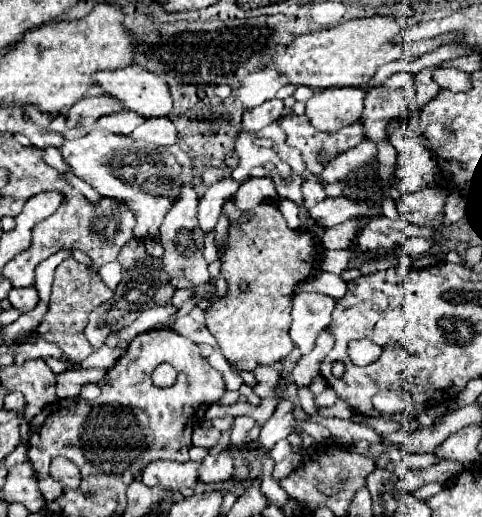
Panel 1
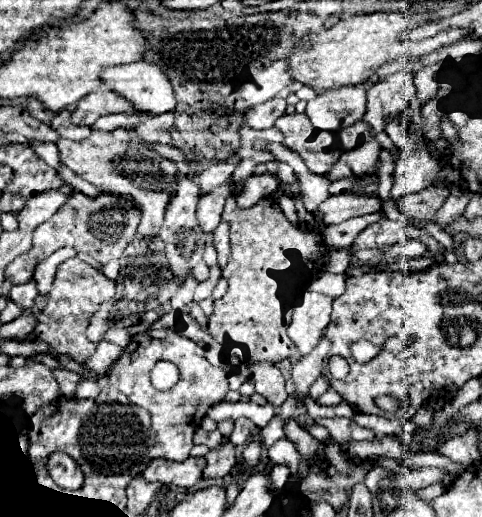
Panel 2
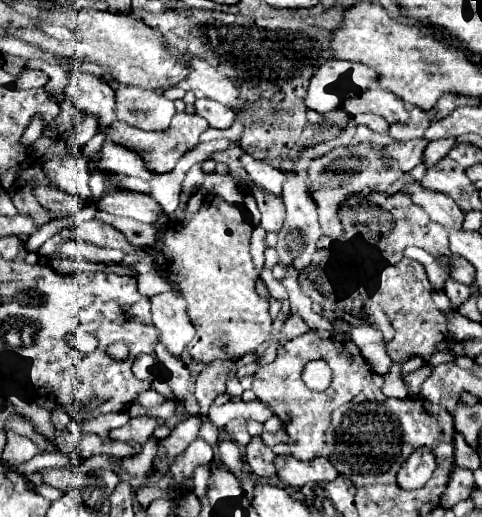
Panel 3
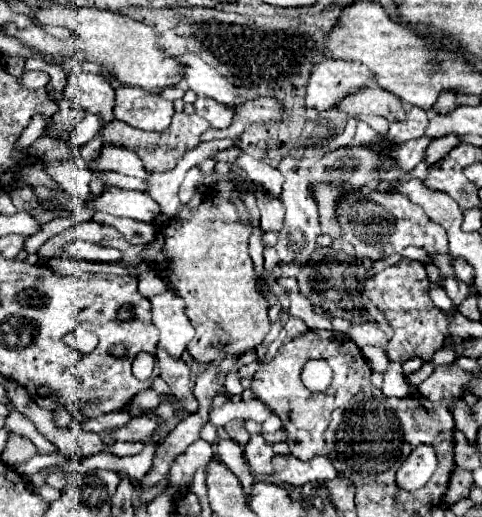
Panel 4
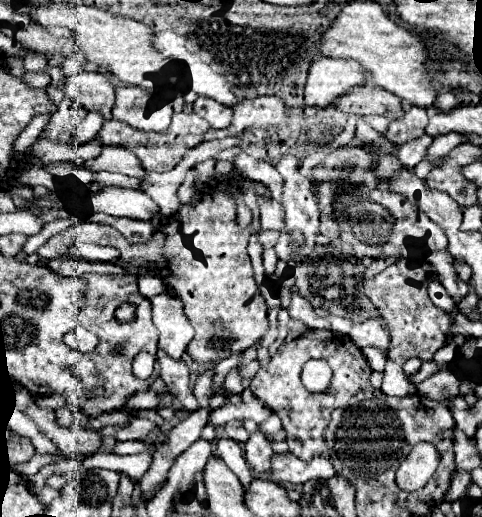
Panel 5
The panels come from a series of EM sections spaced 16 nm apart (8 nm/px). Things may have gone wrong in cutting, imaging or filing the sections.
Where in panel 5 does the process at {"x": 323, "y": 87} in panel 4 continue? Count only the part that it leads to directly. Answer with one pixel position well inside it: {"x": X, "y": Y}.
{"x": 329, "y": 80}

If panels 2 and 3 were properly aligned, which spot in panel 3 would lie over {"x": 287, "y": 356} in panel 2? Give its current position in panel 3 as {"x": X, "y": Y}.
{"x": 194, "y": 356}

